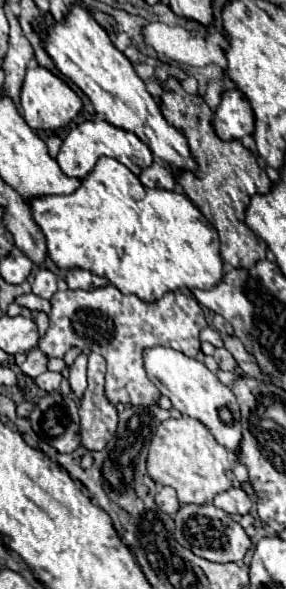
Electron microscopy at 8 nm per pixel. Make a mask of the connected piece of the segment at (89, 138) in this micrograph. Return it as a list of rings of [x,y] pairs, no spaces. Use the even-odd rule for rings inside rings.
[[[105,120],[101,122],[83,122],[79,124],[77,128],[73,128],[67,138],[63,140],[63,146],[59,150],[59,156],[57,156],[57,162],[61,166],[61,170],[67,174],[67,176],[73,176],[73,178],[85,178],[99,156],[111,156],[115,160],[119,160],[121,164],[125,164],[135,176],[141,174],[143,166],[147,168],[149,162],[153,160],[153,156],[149,156],[149,150],[145,148],[145,144],[133,134],[133,132],[127,132],[123,128],[117,128]]]

